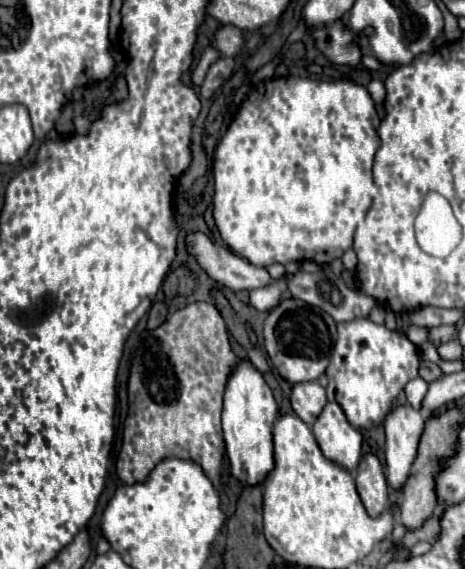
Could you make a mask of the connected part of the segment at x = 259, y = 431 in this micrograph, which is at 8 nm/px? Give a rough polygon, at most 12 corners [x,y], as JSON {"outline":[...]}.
{"outline":[[247,360],[223,394],[222,430],[241,486],[273,470],[277,402]]}

